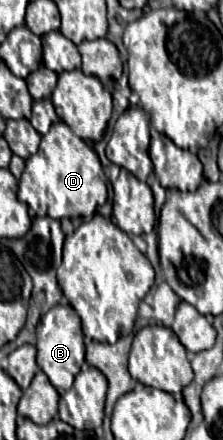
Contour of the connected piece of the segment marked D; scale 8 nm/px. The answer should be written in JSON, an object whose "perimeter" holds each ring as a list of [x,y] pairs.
{"perimeter":[[[54,122],[50,132],[42,136],[40,150],[26,160],[19,179],[17,198],[25,202],[37,216],[61,220],[64,216],[82,216],[90,220],[98,206],[108,198],[107,177],[100,160],[88,144],[78,138],[64,122]]]}

